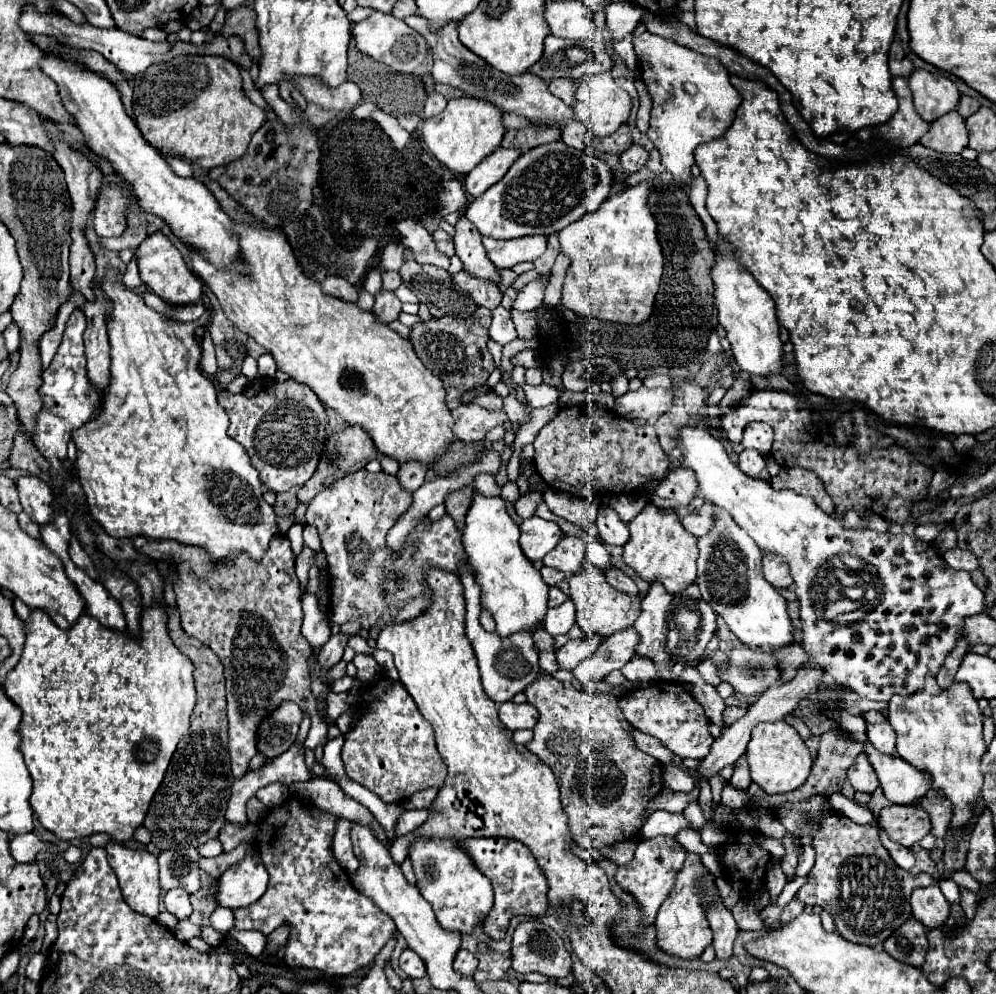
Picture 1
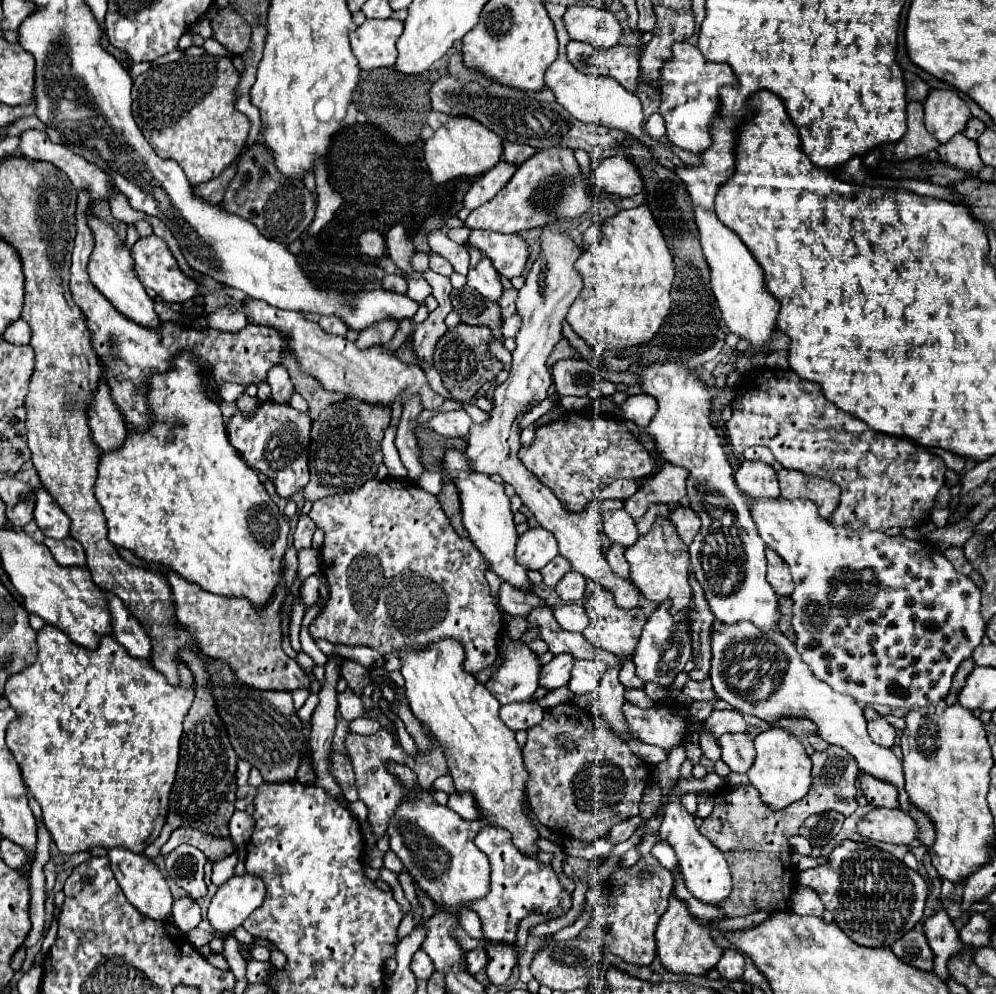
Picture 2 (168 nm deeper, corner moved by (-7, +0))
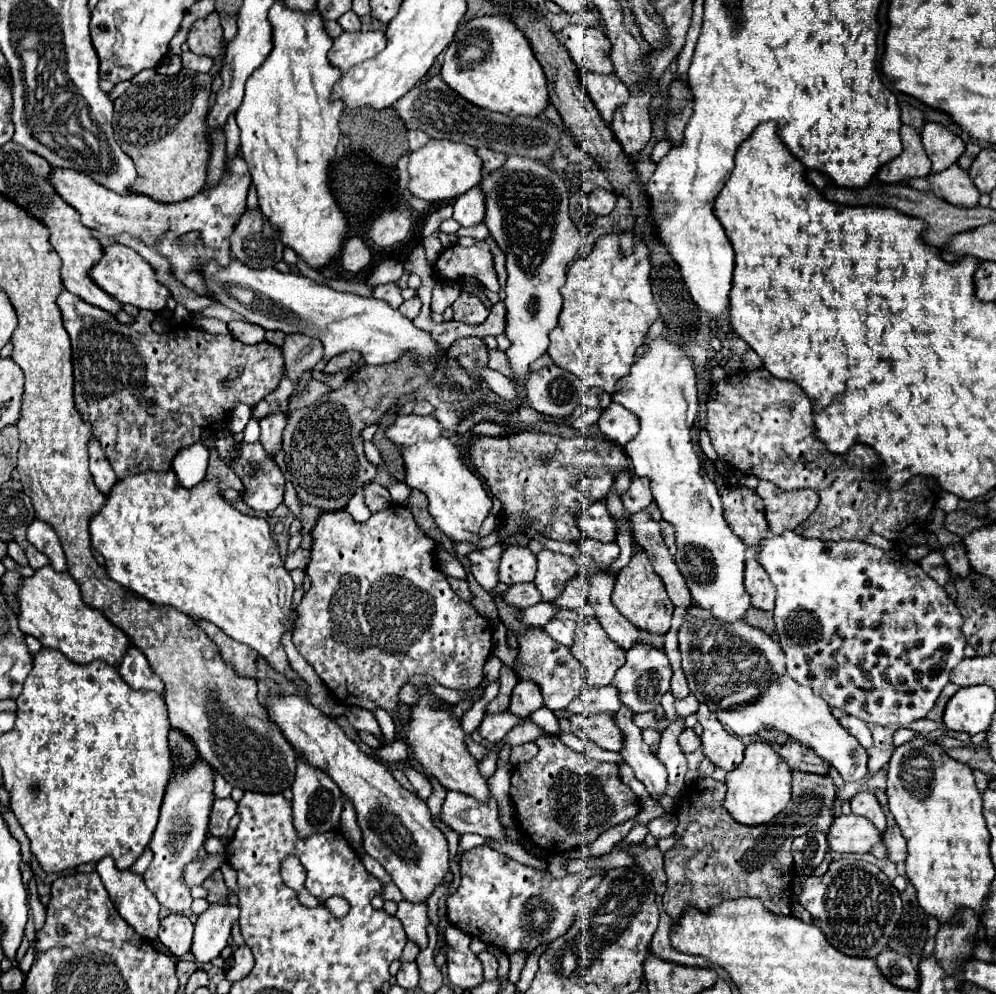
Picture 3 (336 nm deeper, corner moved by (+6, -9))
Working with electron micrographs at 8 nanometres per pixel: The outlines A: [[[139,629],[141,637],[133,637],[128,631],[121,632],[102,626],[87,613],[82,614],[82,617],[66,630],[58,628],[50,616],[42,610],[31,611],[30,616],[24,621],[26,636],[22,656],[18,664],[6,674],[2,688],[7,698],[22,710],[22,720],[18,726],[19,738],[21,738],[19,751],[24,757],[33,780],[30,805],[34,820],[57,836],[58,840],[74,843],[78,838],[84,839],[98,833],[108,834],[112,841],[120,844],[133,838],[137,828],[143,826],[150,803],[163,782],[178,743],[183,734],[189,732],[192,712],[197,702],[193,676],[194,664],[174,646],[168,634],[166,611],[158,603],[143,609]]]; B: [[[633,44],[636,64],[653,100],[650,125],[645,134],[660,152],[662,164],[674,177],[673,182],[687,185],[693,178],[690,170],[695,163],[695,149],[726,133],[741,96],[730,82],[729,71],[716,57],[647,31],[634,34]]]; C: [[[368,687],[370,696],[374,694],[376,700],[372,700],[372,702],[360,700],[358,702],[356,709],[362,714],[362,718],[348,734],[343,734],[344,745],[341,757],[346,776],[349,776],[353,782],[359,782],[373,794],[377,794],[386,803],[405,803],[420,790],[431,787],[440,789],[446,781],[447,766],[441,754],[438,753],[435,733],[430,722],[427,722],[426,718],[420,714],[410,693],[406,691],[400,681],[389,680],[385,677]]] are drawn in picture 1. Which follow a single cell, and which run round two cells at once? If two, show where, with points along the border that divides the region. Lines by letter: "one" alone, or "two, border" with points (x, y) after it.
A: one
B: one
C: one

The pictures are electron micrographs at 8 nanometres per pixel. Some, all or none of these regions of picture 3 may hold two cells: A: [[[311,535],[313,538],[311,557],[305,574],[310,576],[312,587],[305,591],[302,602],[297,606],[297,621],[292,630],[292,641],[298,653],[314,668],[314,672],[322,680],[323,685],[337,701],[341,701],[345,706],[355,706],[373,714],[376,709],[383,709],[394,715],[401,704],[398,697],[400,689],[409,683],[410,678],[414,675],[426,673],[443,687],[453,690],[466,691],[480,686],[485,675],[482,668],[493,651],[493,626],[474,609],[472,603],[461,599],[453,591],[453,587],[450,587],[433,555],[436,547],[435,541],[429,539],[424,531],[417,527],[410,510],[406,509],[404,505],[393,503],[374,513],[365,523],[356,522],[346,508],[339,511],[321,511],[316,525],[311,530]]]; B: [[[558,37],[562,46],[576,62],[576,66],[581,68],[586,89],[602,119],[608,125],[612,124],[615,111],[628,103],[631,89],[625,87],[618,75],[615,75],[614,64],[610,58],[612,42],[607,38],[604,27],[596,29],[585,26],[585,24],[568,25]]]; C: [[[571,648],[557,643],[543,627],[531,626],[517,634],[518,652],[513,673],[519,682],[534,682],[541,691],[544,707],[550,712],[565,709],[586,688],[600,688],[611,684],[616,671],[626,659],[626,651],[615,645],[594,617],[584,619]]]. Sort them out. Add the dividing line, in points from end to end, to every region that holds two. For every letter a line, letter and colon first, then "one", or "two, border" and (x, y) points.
A: one
B: two, border (582, 71), (586, 70), (597, 74), (614, 74)
C: two, border (571, 648), (571, 654), (583, 671), (583, 681), (587, 687)

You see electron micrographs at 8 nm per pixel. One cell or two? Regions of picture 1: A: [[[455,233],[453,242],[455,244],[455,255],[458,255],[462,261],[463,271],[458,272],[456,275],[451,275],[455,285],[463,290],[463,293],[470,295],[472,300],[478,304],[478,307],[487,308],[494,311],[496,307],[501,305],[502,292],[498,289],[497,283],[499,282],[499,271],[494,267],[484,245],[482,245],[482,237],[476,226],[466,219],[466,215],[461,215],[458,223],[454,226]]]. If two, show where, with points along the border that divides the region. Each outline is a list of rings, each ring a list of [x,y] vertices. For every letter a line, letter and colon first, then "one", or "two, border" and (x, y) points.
A: two, border (462, 271), (479, 278), (496, 284)

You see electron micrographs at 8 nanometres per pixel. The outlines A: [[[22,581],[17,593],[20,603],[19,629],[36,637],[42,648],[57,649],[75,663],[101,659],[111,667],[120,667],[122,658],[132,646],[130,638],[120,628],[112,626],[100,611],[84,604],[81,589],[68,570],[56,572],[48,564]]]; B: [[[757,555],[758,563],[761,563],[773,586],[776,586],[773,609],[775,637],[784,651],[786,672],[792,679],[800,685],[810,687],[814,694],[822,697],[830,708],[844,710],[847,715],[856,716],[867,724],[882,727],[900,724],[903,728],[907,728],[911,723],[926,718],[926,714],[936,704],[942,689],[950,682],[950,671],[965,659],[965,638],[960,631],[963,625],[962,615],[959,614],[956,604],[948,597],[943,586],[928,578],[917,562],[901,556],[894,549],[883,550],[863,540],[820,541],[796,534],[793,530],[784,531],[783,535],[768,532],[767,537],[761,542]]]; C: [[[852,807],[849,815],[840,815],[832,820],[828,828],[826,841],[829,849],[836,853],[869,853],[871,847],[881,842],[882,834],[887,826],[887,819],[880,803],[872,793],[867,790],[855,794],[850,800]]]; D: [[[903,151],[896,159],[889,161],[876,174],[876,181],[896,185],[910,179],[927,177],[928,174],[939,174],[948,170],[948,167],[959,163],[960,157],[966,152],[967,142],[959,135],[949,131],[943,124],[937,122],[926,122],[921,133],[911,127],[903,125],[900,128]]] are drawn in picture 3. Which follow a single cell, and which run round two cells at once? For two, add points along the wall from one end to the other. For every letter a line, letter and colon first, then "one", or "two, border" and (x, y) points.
A: one
B: one
C: two, border (851, 813), (864, 816), (881, 834)
D: two, border (920, 134), (922, 146), (930, 162), (931, 172)

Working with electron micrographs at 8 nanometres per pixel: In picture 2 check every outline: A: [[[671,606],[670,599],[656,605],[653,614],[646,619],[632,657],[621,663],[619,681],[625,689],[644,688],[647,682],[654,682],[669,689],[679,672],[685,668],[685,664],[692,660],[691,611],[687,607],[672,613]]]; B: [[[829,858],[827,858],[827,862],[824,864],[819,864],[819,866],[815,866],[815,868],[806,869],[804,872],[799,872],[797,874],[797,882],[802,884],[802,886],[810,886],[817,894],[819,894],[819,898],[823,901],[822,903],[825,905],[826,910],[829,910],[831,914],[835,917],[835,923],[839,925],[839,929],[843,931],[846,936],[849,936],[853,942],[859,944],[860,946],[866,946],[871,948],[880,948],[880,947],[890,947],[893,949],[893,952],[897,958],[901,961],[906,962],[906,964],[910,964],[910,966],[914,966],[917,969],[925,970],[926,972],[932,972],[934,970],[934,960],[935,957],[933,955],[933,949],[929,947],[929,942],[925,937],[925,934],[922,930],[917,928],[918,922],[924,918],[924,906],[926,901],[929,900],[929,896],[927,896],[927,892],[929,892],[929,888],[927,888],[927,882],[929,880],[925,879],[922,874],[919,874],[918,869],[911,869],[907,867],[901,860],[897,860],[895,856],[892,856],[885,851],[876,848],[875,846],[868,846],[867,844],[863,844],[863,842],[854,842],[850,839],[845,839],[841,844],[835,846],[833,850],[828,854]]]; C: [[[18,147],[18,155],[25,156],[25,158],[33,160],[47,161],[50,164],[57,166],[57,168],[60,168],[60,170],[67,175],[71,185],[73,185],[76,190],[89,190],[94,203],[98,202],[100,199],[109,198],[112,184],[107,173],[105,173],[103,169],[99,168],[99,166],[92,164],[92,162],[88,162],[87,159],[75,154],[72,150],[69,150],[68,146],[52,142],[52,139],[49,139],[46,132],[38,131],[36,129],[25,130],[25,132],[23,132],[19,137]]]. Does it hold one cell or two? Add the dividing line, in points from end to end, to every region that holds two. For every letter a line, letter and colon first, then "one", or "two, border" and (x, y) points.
A: two, border (632, 657), (636, 672), (646, 682)
B: two, border (916, 928), (909, 929), (889, 946)
C: one

